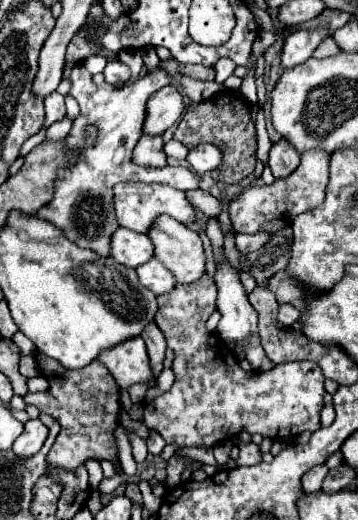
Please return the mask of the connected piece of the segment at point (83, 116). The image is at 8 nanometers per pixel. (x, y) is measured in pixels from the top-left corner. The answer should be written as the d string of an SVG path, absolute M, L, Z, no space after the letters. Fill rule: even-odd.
M75 64L71 70L71 96L79 102L79 116L73 122L73 128L67 138L67 148L81 150L79 162L71 168L59 170L59 178L55 182L55 196L49 204L37 210L39 218L45 218L59 226L69 240L77 246L87 246L97 250L97 254L109 254L109 238L117 228L117 220L113 218L113 186L119 182L159 182L169 184L177 190L193 190L199 188L199 176L193 174L189 168L183 166L165 166L165 168L149 168L137 166L133 162L133 148L139 142L145 126L147 116L147 100L161 90L163 86L171 84L171 76L167 70L157 66L149 70L143 78L139 76L133 84L125 84L121 88L103 84L95 86L91 82L91 74L85 70L83 64ZM87 124L97 124L99 134L95 142L87 148L85 146L85 128Z

